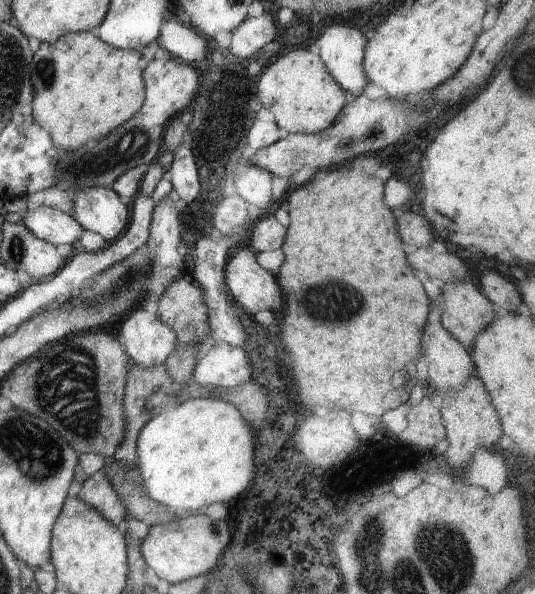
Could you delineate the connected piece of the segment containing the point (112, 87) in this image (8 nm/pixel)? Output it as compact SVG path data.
M74 32L54 44L42 43L32 60L37 60L31 62L31 82L35 86L32 113L61 151L71 152L85 142L105 138L103 134L111 134L145 104L138 49L118 49L105 44L93 32Z

